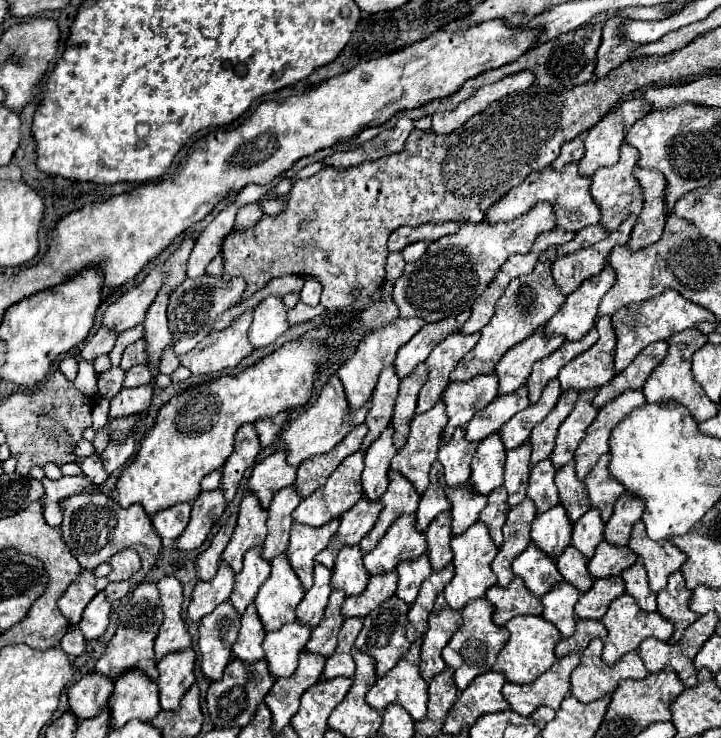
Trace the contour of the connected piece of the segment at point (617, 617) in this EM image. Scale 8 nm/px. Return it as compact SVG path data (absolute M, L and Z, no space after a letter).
M622 594L610 604L608 612L602 618L602 624L608 630L608 636L604 642L604 652L602 652L602 660L608 666L612 666L620 656L636 650L644 638L652 636L658 640L670 640L670 636L674 632L674 626L666 618L662 618L658 612L644 612L630 594Z

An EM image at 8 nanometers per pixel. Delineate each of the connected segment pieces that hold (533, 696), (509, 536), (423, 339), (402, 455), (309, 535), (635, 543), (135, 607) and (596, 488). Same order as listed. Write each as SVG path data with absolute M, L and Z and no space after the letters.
M566 654L550 670L538 676L536 682L522 686L506 682L502 694L510 708L522 716L530 716L538 706L550 706L558 710L560 702L570 690L570 672L578 666L578 662L580 654Z
M528 498L518 506L510 508L506 524L502 528L504 544L492 562L492 570L498 578L498 586L506 586L514 578L510 564L530 544L530 526L534 518L536 518L536 508Z
M462 312L458 316L450 316L446 320L422 326L412 336L412 340L398 350L398 356L394 360L394 368L398 372L398 378L406 378L420 362L424 362L430 356L432 348L440 340L444 340L446 336L458 332L462 328L462 324L468 320L468 316L470 316L470 312Z
M436 402L436 406L424 414L416 414L414 420L410 422L410 434L408 434L408 440L406 444L402 446L402 450L396 452L396 456L392 458L392 466L390 470L394 472L400 472L412 486L418 494L422 494L428 486L428 472L430 472L430 466L434 464L436 460L436 452L440 448L440 432L444 430L446 426L446 412L444 412L444 404L442 402Z
M332 520L332 524L326 524L322 528L310 528L302 524L292 524L290 530L290 544L286 548L286 558L290 560L290 566L294 568L296 576L300 578L304 590L312 586L312 568L314 568L314 556L322 552L330 538L336 534L340 522Z
M642 522L634 524L628 548L642 560L648 572L650 590L654 594L658 594L666 586L668 576L676 572L686 560L686 556L676 546L672 546L668 540L660 540L660 542L650 540L646 536L646 528Z
M142 582L134 588L128 604L122 608L118 616L118 628L114 638L110 640L106 652L100 656L96 662L94 672L116 680L116 676L122 676L128 670L140 670L144 672L150 680L158 678L156 672L156 660L154 660L154 636L162 624L162 608L160 608L160 598L158 598L158 588L154 582Z
M608 454L600 456L598 464L590 470L590 474L584 478L584 484L588 488L588 498L592 502L592 508L598 508L602 514L602 520L608 522L608 518L614 512L614 504L624 492L622 484L610 478L606 466L608 466Z

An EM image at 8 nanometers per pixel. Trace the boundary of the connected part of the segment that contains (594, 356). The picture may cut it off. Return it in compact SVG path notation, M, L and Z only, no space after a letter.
M604 316L596 322L600 334L598 342L586 352L570 360L558 374L562 392L566 390L594 390L610 382L614 372L614 346L616 336L610 322L610 316Z

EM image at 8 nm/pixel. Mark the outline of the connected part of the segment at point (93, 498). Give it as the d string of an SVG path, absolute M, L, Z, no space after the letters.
M102 492L76 494L70 498L62 498L62 500L58 500L58 506L62 510L62 524L58 526L58 532L62 534L62 540L66 542L66 546L70 548L70 552L74 554L74 558L80 562L80 566L84 570L94 570L98 564L110 560L116 552L120 552L124 548L132 548L138 552L138 556L142 560L142 568L138 570L138 574L134 574L126 582L110 582L104 590L108 600L124 598L138 584L140 572L142 572L142 580L144 580L144 576L156 562L162 540L154 532L152 520L146 516L142 506L132 504L130 508L122 508L116 500L108 498Z

